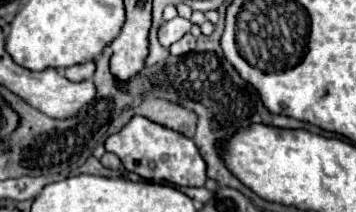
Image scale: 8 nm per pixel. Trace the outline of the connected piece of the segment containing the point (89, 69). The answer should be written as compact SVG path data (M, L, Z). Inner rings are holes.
M84 62L84 64L76 64L66 68L66 78L72 82L80 82L80 80L90 80L96 72L96 64L94 62Z

